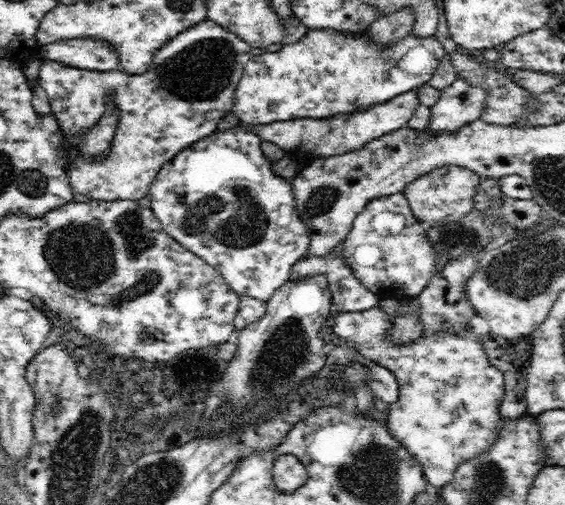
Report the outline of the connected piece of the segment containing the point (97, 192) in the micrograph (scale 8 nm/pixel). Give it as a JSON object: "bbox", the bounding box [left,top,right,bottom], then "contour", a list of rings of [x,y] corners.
{"bbox":[39,20,252,201],"contour":[[[213,20],[198,22],[173,37],[161,47],[151,63],[151,68],[140,75],[130,75],[123,69],[92,71],[64,65],[58,61],[43,59],[39,67],[39,84],[46,90],[51,113],[59,123],[62,135],[67,139],[66,148],[72,141],[90,131],[105,112],[105,105],[112,100],[118,108],[118,125],[110,144],[110,151],[102,158],[85,157],[79,149],[67,154],[67,176],[73,193],[86,195],[100,201],[138,201],[149,194],[152,182],[160,168],[186,147],[214,133],[220,120],[233,111],[235,91],[242,77],[246,62],[252,57],[248,42],[235,33],[224,29]]]}

